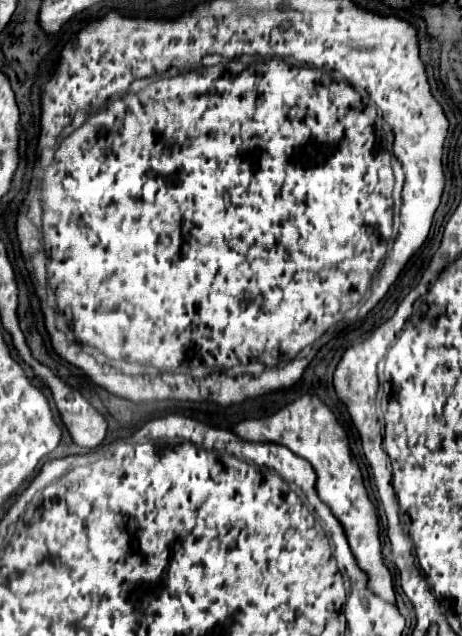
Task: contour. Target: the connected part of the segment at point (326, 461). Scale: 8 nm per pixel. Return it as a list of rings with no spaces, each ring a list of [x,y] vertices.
[[[301,394],[293,402],[279,408],[275,414],[257,418],[257,420],[241,420],[233,426],[233,432],[247,440],[269,440],[287,446],[297,456],[305,458],[315,474],[315,490],[317,496],[331,508],[335,518],[343,524],[351,552],[359,564],[359,568],[367,574],[367,588],[383,598],[389,604],[395,604],[393,578],[389,568],[383,564],[381,544],[379,544],[379,524],[377,512],[371,500],[367,498],[363,478],[355,458],[349,452],[349,438],[345,426],[337,420],[337,416],[329,410],[329,406],[317,394]]]

